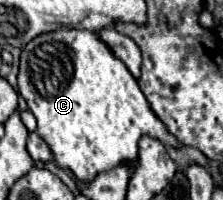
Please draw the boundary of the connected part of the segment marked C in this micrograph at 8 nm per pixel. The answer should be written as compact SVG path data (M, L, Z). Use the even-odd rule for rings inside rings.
M52 31L46 35L38 35L38 39L32 39L24 47L20 57L18 91L26 99L28 109L36 115L36 131L48 143L50 151L54 153L54 161L62 169L72 171L76 179L80 179L80 183L90 183L98 173L134 159L138 155L138 141L142 135L150 135L166 147L180 147L178 139L150 109L150 103L140 91L138 81L130 75L126 65L116 59L114 53L98 39L94 31Z

